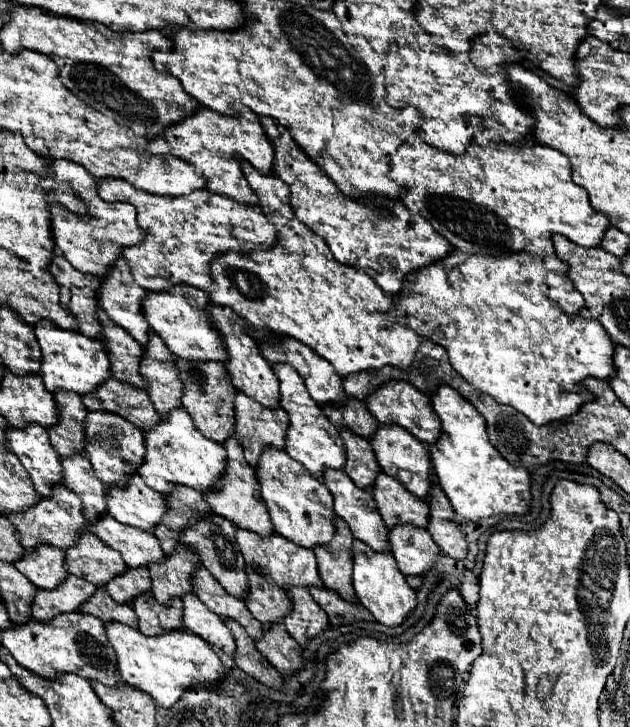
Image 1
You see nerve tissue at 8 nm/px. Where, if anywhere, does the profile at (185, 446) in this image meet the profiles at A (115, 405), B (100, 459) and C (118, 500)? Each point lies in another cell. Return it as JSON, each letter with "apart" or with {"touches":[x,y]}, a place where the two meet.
{"A":{"touches":[153,426]},"B":{"touches":[145,452]},"C":{"touches":[149,485]}}

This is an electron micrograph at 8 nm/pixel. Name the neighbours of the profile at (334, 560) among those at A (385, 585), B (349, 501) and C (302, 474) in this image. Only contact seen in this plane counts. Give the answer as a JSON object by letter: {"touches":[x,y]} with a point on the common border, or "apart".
{"A":{"touches":[352,571]},"B":{"touches":[347,525]},"C":{"touches":[332,537]}}

